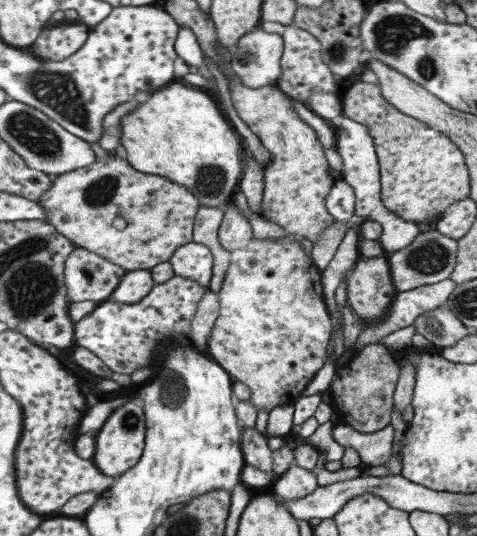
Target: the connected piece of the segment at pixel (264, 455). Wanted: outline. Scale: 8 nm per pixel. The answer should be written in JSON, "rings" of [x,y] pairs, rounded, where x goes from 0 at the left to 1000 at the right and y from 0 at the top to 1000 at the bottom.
{"rings":[[[516,797],[509,800],[507,834],[514,862],[553,877],[553,881],[574,882],[574,841],[566,840],[562,821],[549,813],[539,800]]]}

